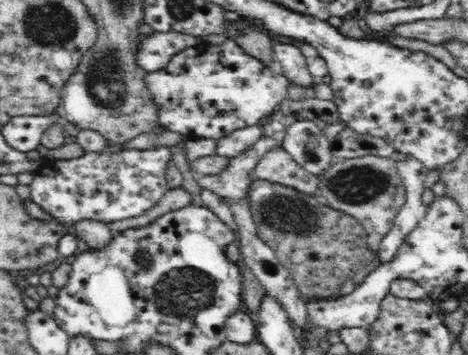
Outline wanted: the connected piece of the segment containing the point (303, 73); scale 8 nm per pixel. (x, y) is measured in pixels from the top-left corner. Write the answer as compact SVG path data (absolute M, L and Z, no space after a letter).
M273 43L273 49L277 66L276 68L294 84L309 86L316 80L309 71L305 56L298 44Z

